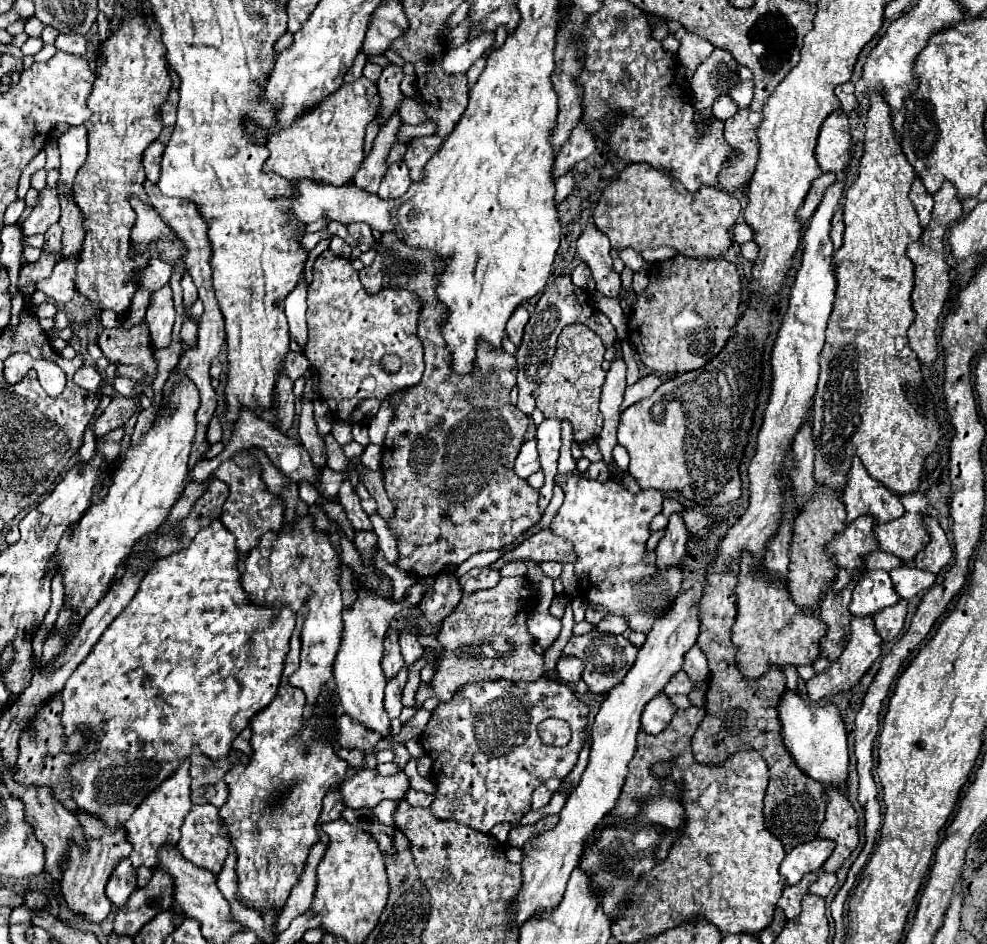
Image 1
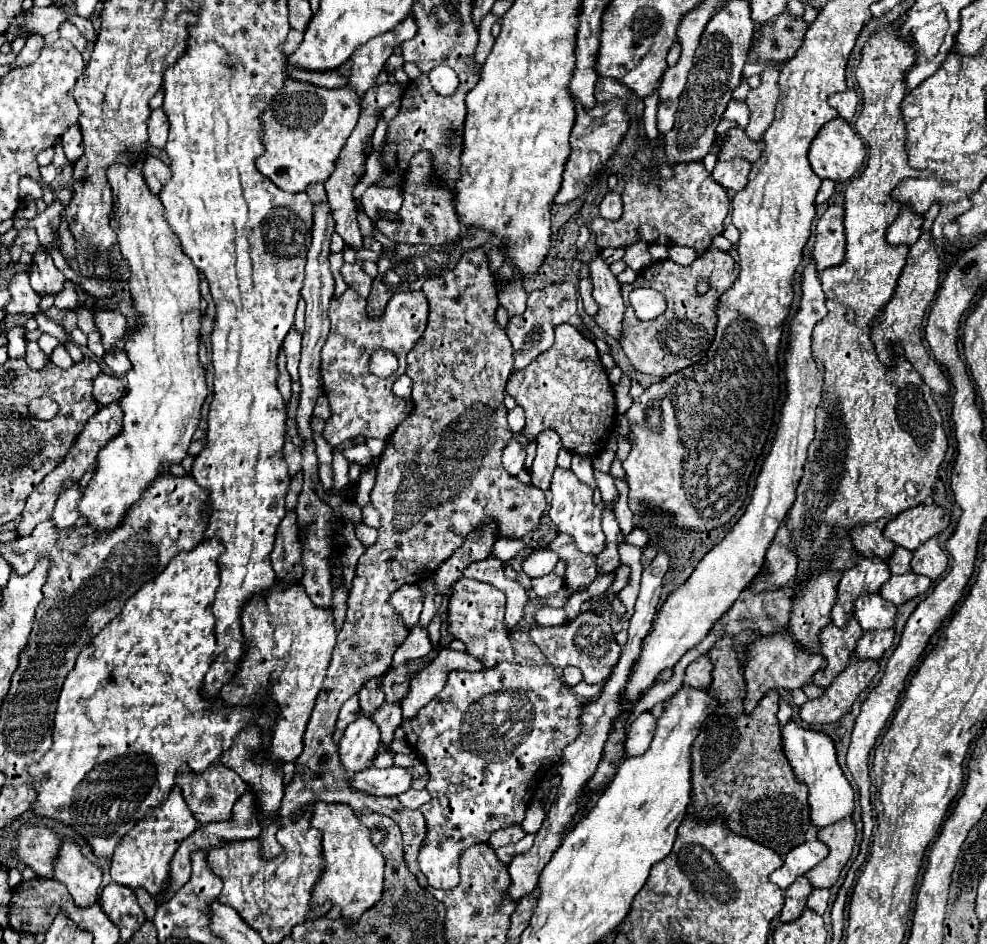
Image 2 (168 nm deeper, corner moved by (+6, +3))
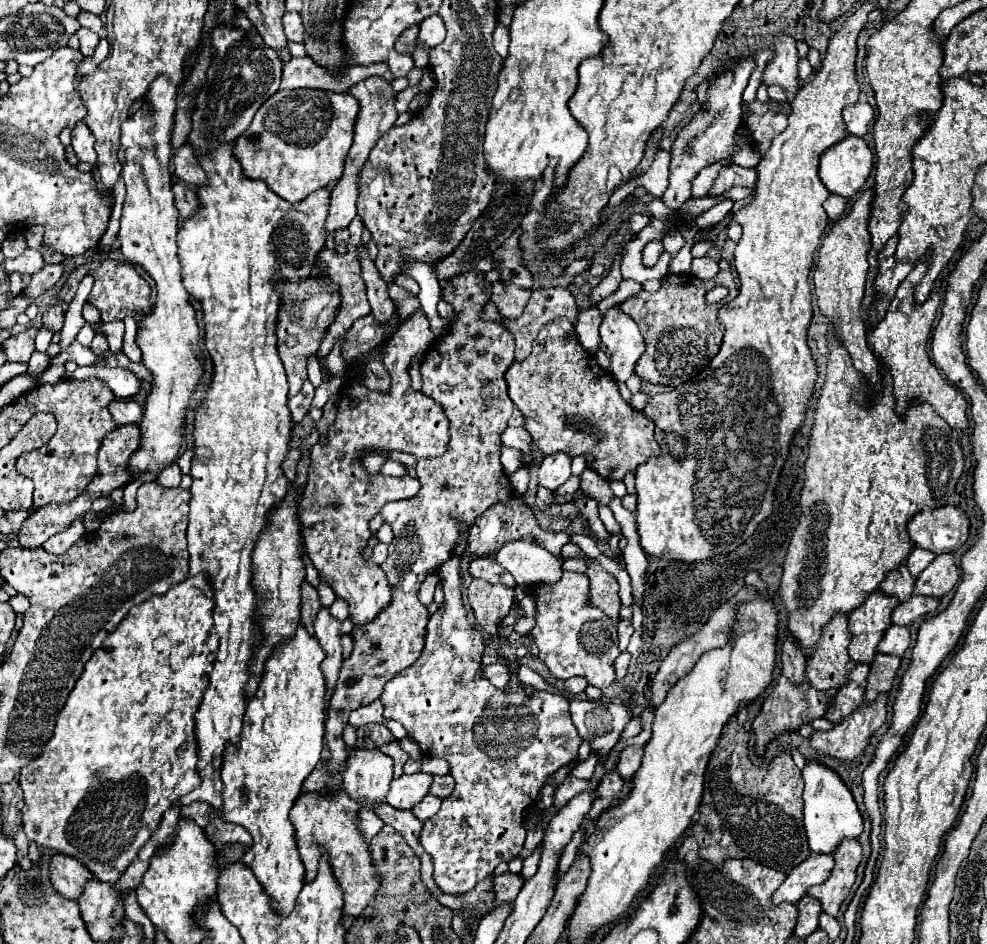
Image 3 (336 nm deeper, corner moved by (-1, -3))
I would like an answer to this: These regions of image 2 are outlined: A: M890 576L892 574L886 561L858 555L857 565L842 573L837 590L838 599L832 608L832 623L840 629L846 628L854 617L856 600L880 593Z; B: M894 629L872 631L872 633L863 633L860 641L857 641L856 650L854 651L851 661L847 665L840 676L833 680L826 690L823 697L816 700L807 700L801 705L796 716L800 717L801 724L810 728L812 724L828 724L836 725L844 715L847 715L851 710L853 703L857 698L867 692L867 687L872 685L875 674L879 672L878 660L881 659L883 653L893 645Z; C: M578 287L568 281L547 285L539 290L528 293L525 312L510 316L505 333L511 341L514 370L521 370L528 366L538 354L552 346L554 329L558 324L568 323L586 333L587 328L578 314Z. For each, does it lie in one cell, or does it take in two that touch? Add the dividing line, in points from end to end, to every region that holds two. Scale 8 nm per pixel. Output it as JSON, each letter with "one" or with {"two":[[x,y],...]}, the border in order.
{"A":"one","B":{"two":[[854,655],[861,660],[877,661]]},"C":"one"}

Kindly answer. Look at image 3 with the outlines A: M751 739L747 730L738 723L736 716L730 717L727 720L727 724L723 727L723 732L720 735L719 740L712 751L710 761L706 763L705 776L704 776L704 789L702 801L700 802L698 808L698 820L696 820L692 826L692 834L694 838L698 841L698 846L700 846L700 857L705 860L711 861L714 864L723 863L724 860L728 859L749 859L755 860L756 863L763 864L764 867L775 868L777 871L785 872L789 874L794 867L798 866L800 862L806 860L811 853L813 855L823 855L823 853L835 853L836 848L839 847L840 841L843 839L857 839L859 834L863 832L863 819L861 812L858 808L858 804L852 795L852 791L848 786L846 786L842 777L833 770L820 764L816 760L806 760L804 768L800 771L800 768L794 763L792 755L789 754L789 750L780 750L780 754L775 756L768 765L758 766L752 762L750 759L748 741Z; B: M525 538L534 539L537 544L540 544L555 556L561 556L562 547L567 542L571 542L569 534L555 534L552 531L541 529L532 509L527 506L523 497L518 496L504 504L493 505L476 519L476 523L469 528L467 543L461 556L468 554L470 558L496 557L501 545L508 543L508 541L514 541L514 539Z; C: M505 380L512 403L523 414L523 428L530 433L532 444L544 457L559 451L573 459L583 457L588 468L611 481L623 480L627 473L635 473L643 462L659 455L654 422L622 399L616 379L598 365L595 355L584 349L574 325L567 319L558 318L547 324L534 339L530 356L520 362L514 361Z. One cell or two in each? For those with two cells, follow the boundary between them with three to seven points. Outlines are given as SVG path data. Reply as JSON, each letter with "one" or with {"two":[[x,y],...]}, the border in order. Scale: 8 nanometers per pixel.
{"A":{"two":[[801,771],[804,784],[804,835],[811,852]]},"B":"one","C":"one"}

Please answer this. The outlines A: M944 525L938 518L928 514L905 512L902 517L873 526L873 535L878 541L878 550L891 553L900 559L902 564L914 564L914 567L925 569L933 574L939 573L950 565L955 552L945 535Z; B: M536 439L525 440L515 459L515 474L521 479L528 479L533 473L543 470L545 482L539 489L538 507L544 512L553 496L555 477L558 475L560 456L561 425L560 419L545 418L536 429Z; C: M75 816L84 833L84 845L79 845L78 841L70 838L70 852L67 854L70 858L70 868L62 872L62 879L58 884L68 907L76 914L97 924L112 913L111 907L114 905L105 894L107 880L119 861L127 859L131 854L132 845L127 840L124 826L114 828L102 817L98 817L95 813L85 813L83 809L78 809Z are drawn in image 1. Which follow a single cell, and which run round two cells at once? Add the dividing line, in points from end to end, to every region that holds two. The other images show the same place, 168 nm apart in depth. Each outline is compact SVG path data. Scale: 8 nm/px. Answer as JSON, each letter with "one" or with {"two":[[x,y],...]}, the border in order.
{"A":{"two":[[923,514],[922,524],[929,539],[913,558],[913,562]]},"B":{"two":[[536,439],[535,448],[541,468]]},"C":"one"}

